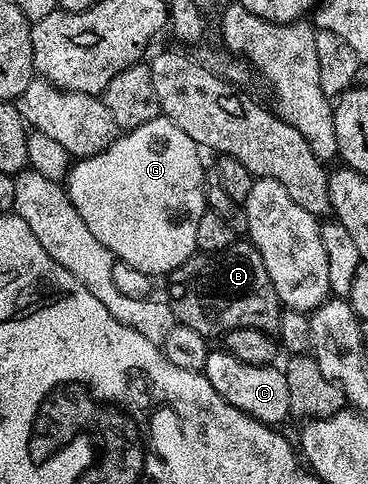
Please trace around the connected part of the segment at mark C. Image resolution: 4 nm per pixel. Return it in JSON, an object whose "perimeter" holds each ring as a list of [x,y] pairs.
{"perimeter":[[[213,350],[209,353],[203,375],[223,399],[251,418],[270,426],[280,425],[280,420],[290,419],[287,378],[280,367],[267,364],[251,366],[247,362],[239,362],[239,358],[235,358],[230,352]]]}

